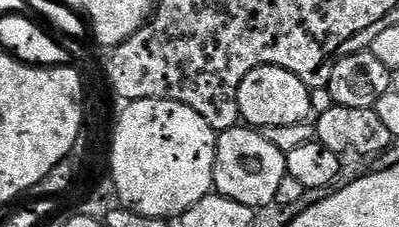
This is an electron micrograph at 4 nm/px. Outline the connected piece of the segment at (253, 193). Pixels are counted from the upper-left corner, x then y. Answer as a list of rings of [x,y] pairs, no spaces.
[[[236,127],[222,130],[218,134],[215,143],[215,183],[213,189],[225,199],[233,199],[233,203],[245,203],[245,207],[258,211],[264,205],[275,204],[277,187],[281,187],[281,183],[287,177],[287,154],[277,151],[277,147],[273,147],[273,143],[269,143],[263,137],[262,132],[251,127]]]

